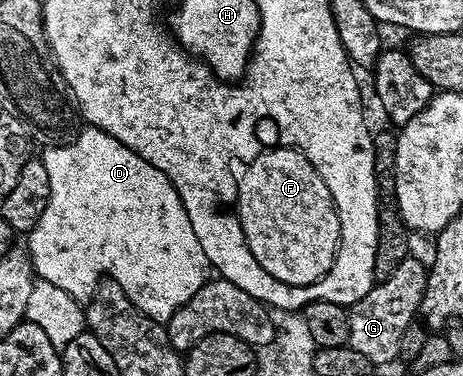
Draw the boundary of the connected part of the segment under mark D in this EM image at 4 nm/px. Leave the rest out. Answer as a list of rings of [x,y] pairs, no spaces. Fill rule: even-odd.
[[[82,127],[72,140],[52,146],[39,156],[47,166],[47,178],[51,178],[47,210],[27,234],[27,251],[36,279],[51,282],[51,286],[67,290],[71,298],[88,302],[103,277],[111,277],[141,313],[167,322],[211,276],[209,259],[199,246],[199,238],[195,238],[191,218],[187,218],[175,186],[163,170],[155,170],[151,162],[139,158],[135,150],[101,128]]]

